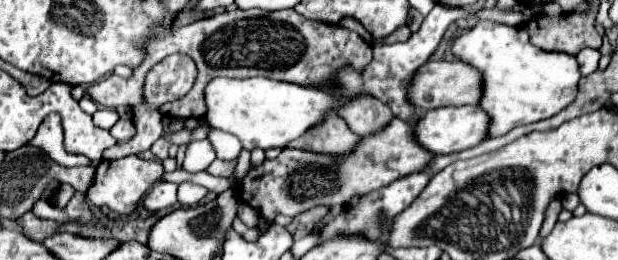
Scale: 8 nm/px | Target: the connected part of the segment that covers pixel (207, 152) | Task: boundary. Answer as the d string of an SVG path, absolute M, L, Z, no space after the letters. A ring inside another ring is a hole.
M204 139L204 141L192 141L188 145L182 169L187 172L198 173L204 171L215 159L215 151L212 149L208 139Z

